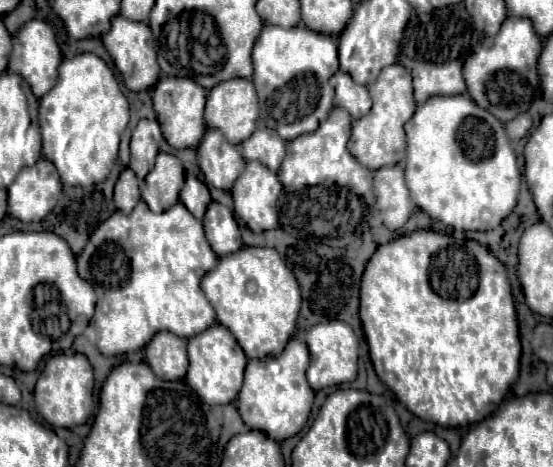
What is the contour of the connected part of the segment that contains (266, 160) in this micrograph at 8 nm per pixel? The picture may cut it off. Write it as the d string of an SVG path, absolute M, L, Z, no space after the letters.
M258 128L246 142L240 144L240 152L246 160L258 160L270 170L278 170L284 158L286 142L272 128Z

